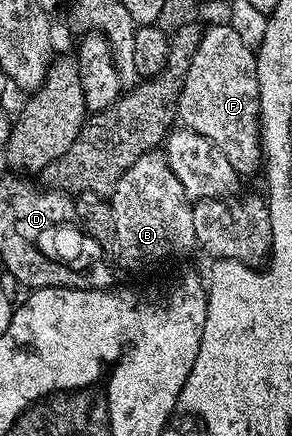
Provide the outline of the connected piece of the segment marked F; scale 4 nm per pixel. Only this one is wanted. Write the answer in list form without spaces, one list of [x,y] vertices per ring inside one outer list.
[[[226,22],[219,23],[216,27],[206,28],[185,75],[177,112],[186,130],[196,131],[198,135],[209,140],[227,158],[227,163],[233,165],[233,169],[243,177],[253,174],[258,167],[260,170],[264,162],[255,56],[256,52],[249,45],[245,45],[245,41],[241,41],[241,33],[237,33],[237,29],[233,29]]]

